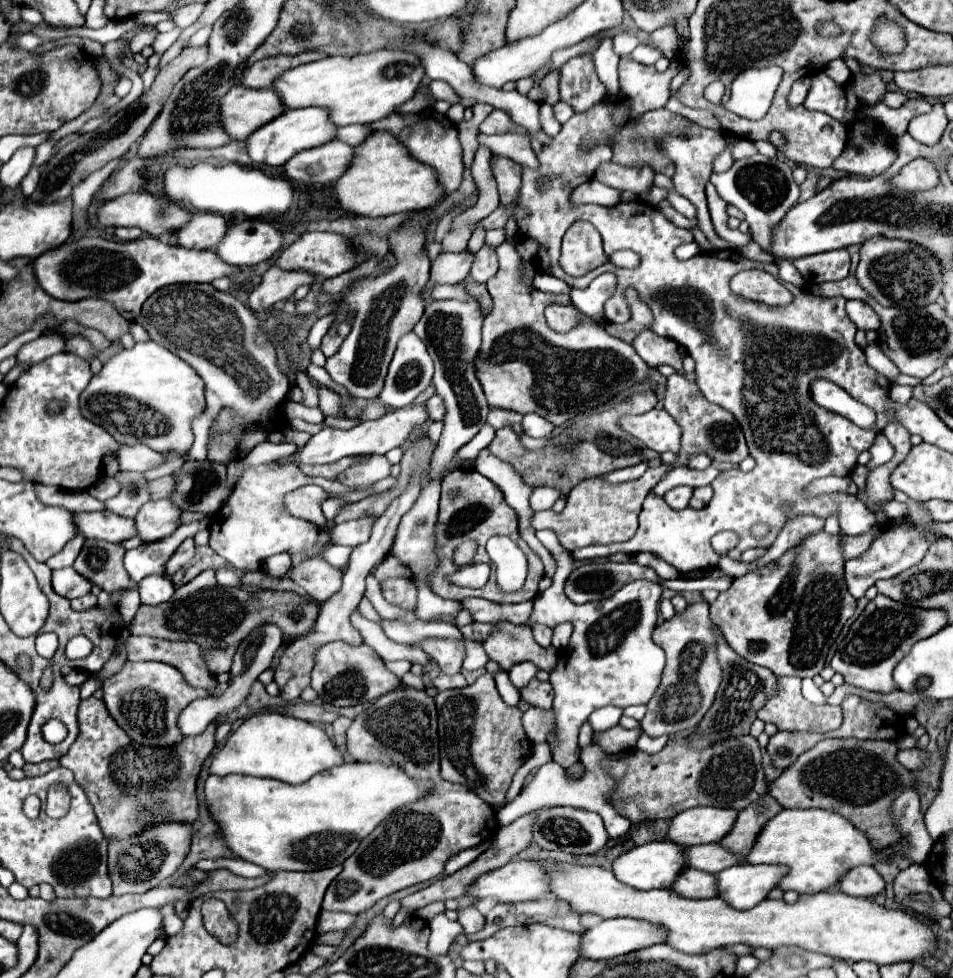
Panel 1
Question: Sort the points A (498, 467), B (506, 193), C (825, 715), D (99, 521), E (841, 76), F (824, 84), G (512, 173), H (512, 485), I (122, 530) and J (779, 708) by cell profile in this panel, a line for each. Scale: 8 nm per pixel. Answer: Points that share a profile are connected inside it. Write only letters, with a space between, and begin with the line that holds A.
A H
B G
C J
D I
E
F

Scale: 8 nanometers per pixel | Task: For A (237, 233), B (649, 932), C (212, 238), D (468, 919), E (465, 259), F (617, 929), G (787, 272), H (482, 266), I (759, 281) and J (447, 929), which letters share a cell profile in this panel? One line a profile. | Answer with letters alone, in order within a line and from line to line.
A
B F
C
D
E
G
H
I
J

